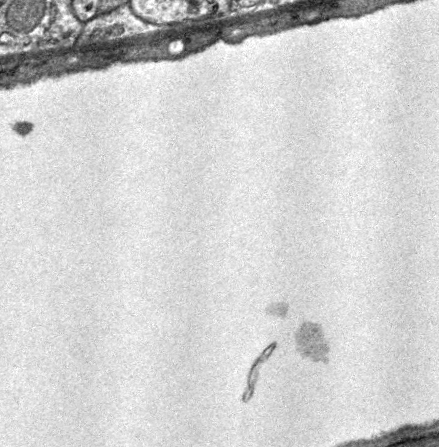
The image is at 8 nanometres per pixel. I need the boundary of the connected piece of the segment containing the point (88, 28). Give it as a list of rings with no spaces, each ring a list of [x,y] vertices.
[[[123,4],[107,13],[99,13],[85,22],[73,46],[109,42],[133,35],[168,30],[167,24],[153,24],[136,16],[130,5]]]

